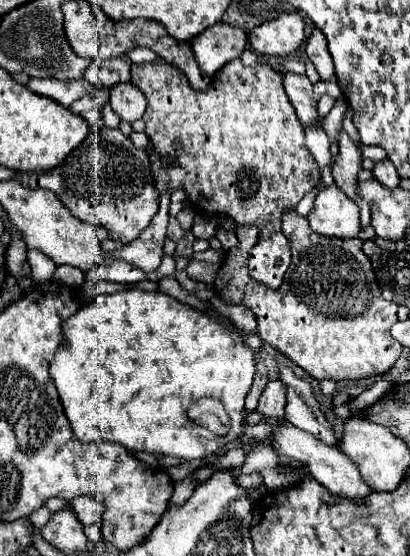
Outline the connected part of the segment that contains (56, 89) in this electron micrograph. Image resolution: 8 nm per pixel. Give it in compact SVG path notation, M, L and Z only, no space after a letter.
M30 78L26 88L36 92L36 94L42 94L42 96L56 100L64 108L68 108L74 100L82 98L82 94L94 90L94 86L88 84L88 80L84 80L84 78L80 78L80 80L56 80L56 78L38 80L38 78Z

